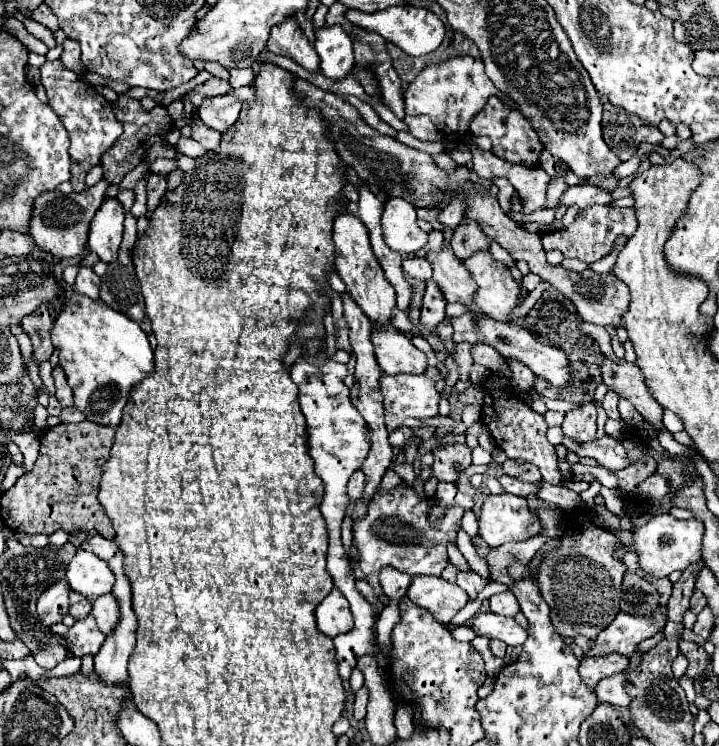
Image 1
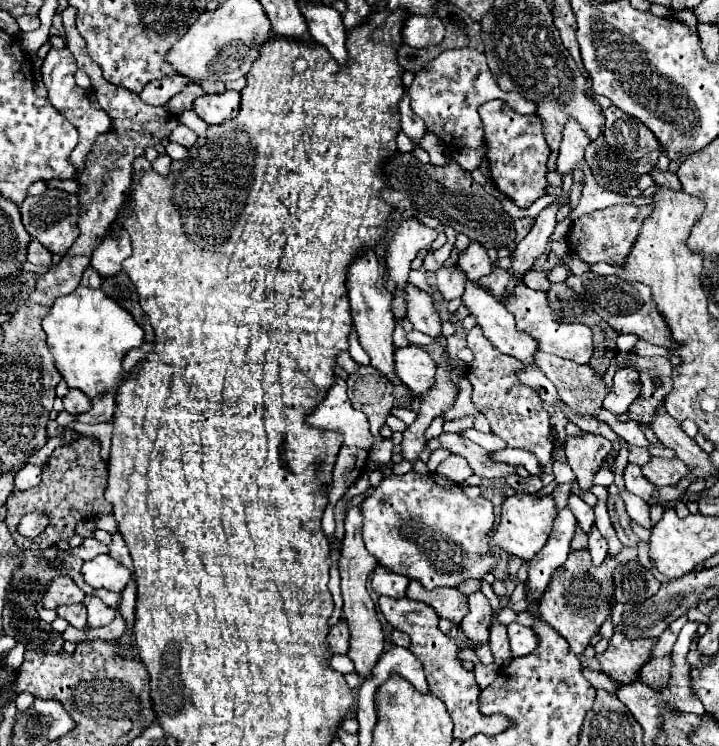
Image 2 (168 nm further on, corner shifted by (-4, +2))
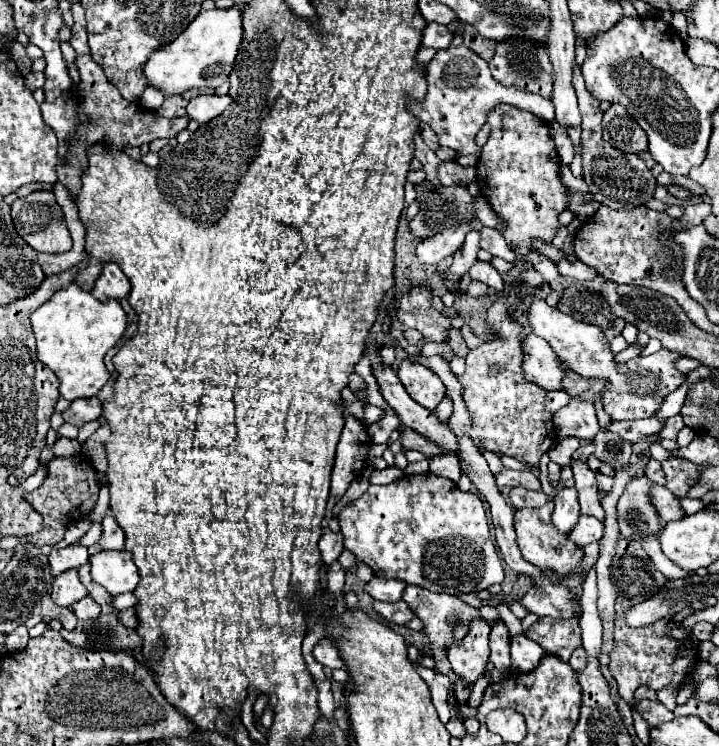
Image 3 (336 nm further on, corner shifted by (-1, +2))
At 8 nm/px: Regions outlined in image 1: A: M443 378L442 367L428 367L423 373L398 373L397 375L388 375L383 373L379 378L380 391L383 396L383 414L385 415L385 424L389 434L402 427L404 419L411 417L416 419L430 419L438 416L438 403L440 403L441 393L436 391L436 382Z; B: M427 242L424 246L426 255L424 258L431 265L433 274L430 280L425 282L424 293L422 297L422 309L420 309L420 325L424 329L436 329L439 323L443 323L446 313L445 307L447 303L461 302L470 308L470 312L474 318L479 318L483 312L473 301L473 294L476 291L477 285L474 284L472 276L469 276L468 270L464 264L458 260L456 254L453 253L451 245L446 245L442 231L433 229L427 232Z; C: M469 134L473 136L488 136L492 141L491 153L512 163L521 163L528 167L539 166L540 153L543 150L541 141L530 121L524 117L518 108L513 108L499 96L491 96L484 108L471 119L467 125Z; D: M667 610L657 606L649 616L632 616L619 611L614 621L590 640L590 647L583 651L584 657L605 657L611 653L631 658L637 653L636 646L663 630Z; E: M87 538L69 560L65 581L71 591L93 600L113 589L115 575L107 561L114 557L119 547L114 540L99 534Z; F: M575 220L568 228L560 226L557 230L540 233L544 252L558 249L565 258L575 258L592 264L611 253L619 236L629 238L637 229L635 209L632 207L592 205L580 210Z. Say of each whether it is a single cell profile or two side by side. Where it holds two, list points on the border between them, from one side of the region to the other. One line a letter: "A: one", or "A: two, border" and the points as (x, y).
A: one
B: two, border (431, 277), (439, 290), (446, 303)
C: one
D: one
E: two, border (80, 548), (93, 552), (106, 562)
F: one

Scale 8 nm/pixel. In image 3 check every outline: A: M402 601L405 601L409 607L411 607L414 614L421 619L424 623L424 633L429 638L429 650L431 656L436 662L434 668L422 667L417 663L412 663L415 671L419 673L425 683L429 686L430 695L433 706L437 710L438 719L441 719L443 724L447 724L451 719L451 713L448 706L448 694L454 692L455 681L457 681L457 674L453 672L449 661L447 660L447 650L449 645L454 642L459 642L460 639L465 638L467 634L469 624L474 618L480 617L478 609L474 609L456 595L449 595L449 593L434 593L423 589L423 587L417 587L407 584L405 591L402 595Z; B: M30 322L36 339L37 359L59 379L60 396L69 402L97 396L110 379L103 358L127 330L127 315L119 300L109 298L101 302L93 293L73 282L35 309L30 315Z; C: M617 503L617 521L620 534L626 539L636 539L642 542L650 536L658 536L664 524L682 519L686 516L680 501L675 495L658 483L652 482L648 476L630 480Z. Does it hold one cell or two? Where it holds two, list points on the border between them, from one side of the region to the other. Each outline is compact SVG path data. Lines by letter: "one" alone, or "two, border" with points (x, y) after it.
A: two, border (433, 668), (449, 677), (451, 681), (450, 691)
B: one
C: two, border (652, 482), (648, 490), (649, 499), (656, 510), (659, 520), (663, 524)

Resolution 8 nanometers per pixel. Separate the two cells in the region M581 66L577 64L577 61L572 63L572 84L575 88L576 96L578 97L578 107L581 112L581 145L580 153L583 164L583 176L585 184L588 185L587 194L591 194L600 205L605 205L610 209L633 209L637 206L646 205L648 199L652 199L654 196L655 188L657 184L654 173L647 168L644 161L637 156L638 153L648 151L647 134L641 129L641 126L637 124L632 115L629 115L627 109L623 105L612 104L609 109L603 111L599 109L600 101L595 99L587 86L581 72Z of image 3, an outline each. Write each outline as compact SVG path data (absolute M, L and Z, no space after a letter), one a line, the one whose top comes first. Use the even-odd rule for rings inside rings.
M577 61L572 63L572 84L578 97L578 107L581 112L581 145L580 153L583 164L583 176L588 185L587 194L591 194L600 205L610 209L633 209L637 206L646 205L648 199L654 196L657 184L654 173L647 168L644 161L637 154L625 153L616 150L602 138L603 111L599 109L600 101L595 99L587 86L581 72L581 66Z
M612 104L604 111L602 138L608 145L625 153L648 151L647 134L623 105Z

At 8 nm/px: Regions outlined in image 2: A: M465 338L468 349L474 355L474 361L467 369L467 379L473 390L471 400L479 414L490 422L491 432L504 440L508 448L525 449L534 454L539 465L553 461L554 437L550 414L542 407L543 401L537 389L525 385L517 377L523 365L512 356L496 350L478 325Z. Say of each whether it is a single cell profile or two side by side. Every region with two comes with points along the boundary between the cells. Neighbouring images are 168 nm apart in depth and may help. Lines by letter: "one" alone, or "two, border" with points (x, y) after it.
A: one

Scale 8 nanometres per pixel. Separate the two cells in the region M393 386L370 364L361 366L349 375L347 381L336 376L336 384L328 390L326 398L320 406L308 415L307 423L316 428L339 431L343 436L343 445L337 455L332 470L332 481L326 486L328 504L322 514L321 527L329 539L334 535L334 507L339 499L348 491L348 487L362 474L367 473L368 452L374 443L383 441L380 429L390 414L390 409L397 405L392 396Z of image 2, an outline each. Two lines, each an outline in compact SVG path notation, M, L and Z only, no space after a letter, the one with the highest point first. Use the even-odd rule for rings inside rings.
M370 364L361 366L347 378L348 400L352 404L352 407L366 414L374 443L383 441L383 438L380 436L380 429L385 424L386 417L390 414L390 409L397 405L393 399L392 392L392 383L388 382L388 379L385 379L384 375L374 370L374 367L371 367Z
M337 376L336 384L328 390L326 398L320 402L320 406L316 407L316 410L311 415L308 415L307 423L320 429L339 431L343 436L343 445L340 447L336 464L334 464L332 470L332 481L325 488L328 504L322 514L321 527L326 537L330 539L333 537L335 529L334 507L336 507L339 499L348 491L348 487L362 474L367 473L367 461L370 460L368 452L374 444L374 438L372 438L372 433L370 432L366 414L352 407L348 400L347 381Z

